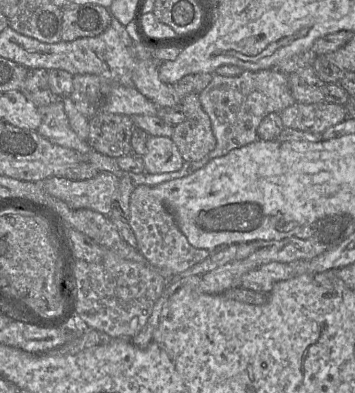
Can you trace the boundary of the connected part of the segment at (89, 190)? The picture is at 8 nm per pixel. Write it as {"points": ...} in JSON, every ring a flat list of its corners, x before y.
{"points":[[99,172,88,180,72,181,65,177,41,180,41,188,65,202,72,209,89,209,105,216,116,199,119,178,110,172]]}

